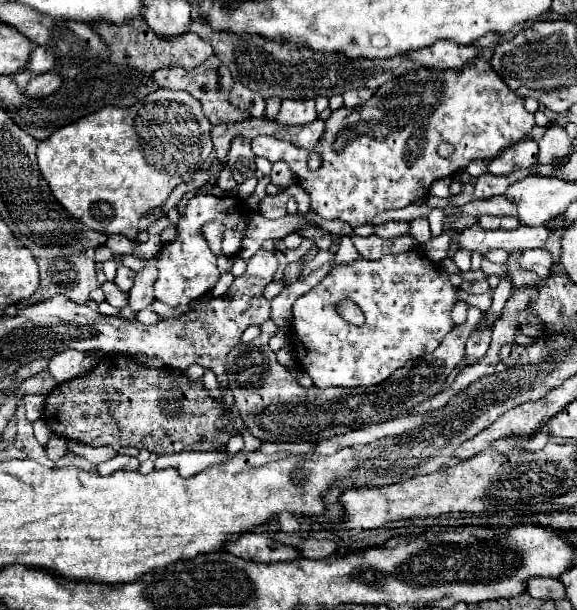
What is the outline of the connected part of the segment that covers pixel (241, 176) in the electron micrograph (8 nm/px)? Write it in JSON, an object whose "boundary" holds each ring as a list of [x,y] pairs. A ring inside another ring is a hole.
{"boundary":[[[233,138],[227,154],[227,168],[231,170],[237,184],[243,184],[255,176],[255,154],[247,138]]]}

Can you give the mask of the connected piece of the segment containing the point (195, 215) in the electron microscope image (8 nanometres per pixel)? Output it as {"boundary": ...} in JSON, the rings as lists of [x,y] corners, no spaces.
{"boundary":[[[195,196],[187,202],[185,212],[181,214],[181,220],[177,222],[177,236],[173,242],[165,244],[159,252],[157,258],[157,270],[159,276],[155,280],[155,300],[169,304],[169,306],[179,306],[179,304],[189,304],[191,300],[207,294],[219,280],[219,270],[217,270],[217,256],[211,252],[205,236],[203,236],[203,226],[211,220],[219,220],[225,226],[223,232],[223,246],[221,252],[225,256],[237,256],[243,230],[247,228],[247,214],[245,206],[241,206],[241,200],[237,198],[217,198],[217,196]]]}

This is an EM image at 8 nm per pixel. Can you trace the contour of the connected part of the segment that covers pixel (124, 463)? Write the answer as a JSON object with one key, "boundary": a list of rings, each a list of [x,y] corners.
{"boundary":[[[115,456],[115,458],[99,464],[99,468],[97,468],[99,474],[113,474],[119,470],[139,470],[139,460],[129,458],[129,456]]]}

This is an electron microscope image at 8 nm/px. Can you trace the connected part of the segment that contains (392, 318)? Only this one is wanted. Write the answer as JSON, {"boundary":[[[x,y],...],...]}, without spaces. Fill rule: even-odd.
{"boundary":[[[403,252],[403,254],[389,254],[381,260],[357,260],[353,264],[343,264],[327,274],[313,290],[297,298],[293,304],[293,320],[291,320],[291,344],[301,364],[303,372],[313,380],[317,388],[341,386],[341,388],[357,388],[357,386],[375,386],[387,380],[397,368],[401,368],[411,358],[419,358],[419,354],[433,352],[443,338],[453,330],[455,322],[451,318],[451,308],[459,302],[455,286],[449,282],[449,274],[431,262],[423,252]],[[343,298],[353,300],[365,314],[363,326],[353,326],[345,322],[337,314],[337,302]]]}

